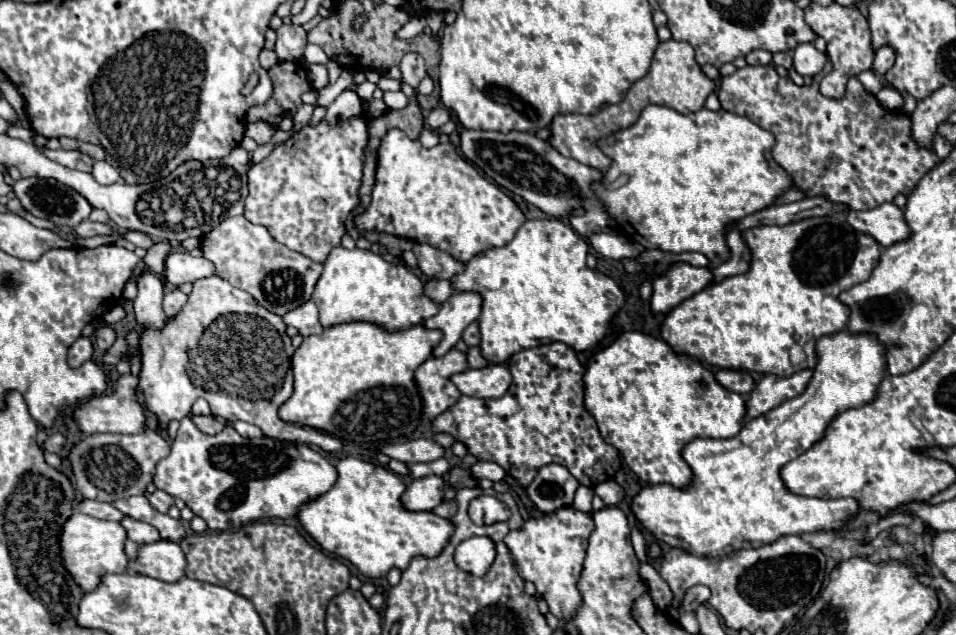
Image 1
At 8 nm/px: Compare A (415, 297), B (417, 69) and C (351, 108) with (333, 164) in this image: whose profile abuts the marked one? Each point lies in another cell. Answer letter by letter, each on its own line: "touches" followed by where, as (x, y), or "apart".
A: touches (331, 251)
B: apart
C: touches (339, 122)

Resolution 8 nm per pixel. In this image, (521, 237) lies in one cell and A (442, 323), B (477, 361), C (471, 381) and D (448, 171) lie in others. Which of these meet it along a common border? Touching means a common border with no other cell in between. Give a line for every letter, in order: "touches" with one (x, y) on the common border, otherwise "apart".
A: touches (475, 293)
B: touches (483, 355)
C: touches (497, 363)
D: touches (497, 247)

